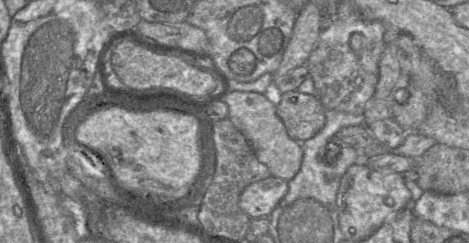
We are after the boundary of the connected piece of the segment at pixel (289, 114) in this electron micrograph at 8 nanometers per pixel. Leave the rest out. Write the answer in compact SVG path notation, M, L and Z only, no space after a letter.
M297 90L282 94L276 113L283 122L288 135L303 142L316 135L325 124L325 108L313 95Z

